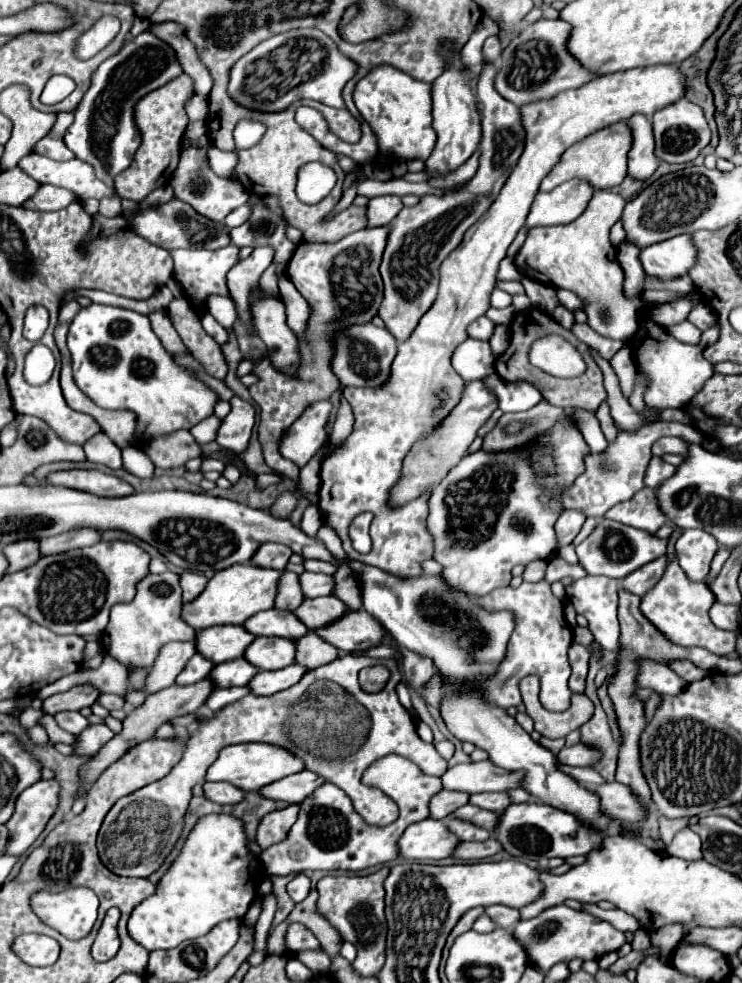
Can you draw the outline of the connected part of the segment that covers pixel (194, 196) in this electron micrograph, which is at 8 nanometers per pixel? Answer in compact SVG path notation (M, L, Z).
M189 147L182 151L179 167L173 171L171 185L175 189L175 195L179 199L183 199L185 203L189 203L197 213L201 213L203 217L207 217L211 221L223 221L233 209L241 207L241 205L245 205L249 201L249 193L237 181L217 177L209 169L205 153L207 153L207 149L197 149L197 147Z

